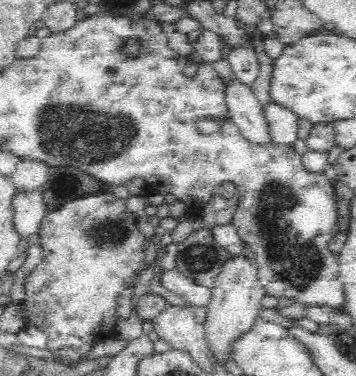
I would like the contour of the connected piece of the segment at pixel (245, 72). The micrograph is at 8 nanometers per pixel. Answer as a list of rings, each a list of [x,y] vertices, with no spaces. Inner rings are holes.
[[[241,39],[240,43],[231,46],[227,61],[236,75],[236,79],[251,86],[258,77],[259,64],[250,40]]]

